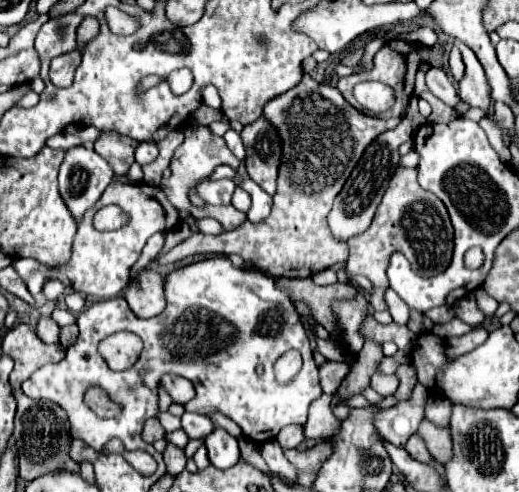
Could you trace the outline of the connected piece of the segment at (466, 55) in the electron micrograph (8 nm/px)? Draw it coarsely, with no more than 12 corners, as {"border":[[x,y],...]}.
{"border":[[456,39],[466,75],[460,99],[488,111],[490,87],[474,51]]}

